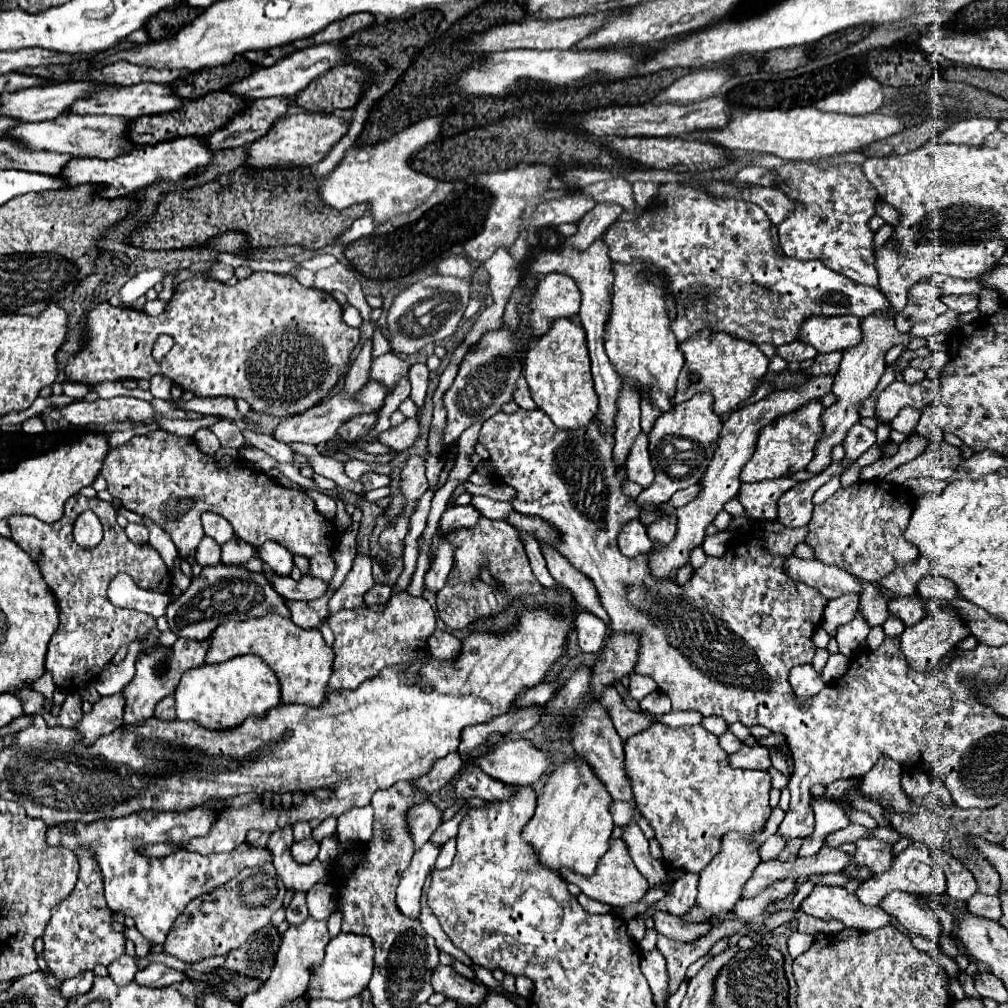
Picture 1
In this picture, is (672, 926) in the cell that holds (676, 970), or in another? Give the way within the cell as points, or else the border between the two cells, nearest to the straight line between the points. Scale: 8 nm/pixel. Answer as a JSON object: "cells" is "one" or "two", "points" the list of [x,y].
{"cells":"two","points":[[658,934],[681,943],[695,942],[707,935],[711,931],[712,926]]}

